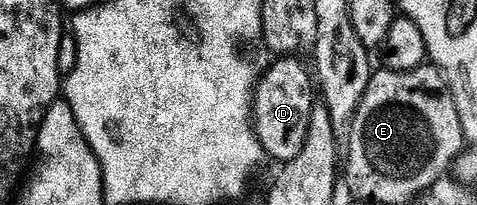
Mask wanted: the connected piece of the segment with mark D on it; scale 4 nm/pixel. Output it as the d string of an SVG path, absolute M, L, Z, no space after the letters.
M282 56L265 73L261 82L256 82L251 97L251 124L257 141L266 154L269 153L277 163L294 161L301 154L305 138L311 129L309 116L315 108L315 85L311 73L301 68L297 59Z

